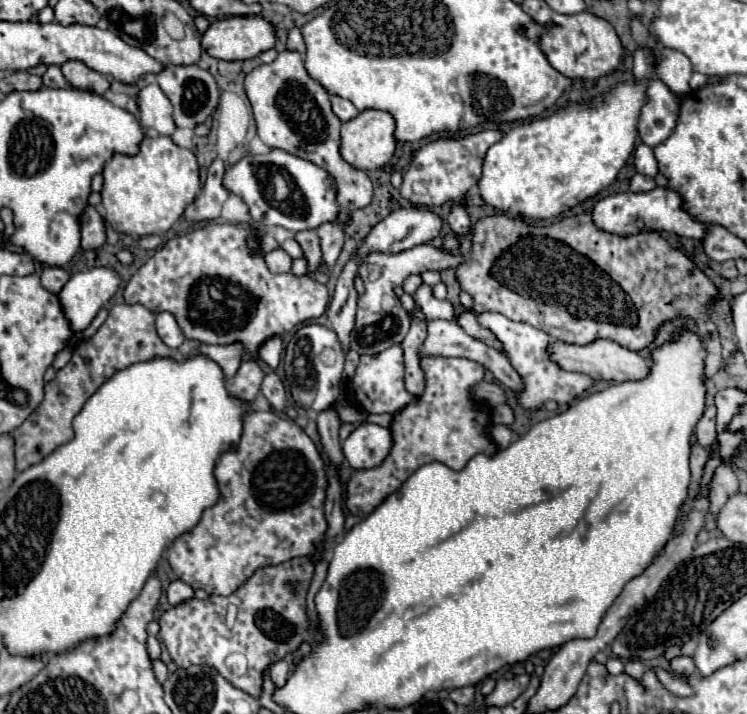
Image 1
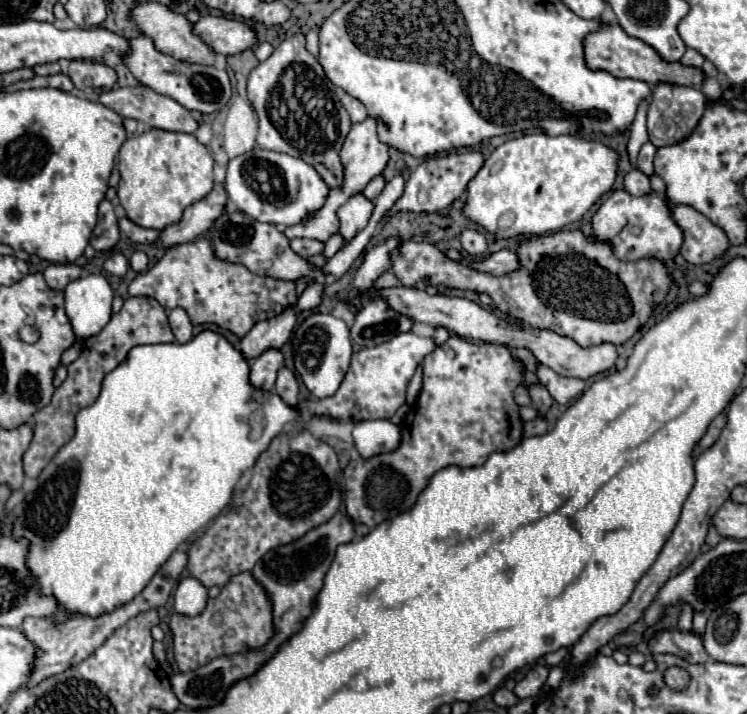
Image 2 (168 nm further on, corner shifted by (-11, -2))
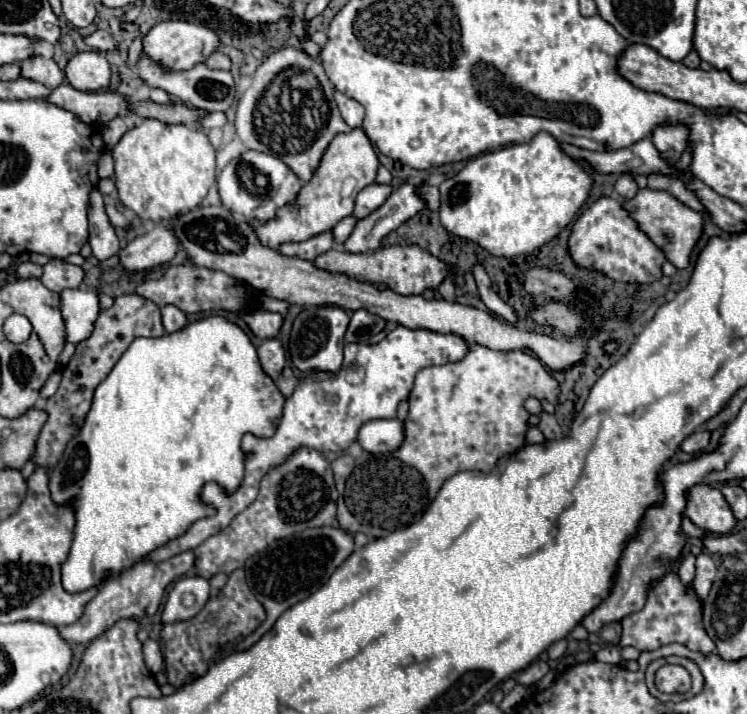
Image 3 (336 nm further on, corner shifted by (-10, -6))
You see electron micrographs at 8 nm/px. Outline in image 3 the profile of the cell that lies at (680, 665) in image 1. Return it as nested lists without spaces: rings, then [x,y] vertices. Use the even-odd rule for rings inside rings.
[[[667,571],[663,579],[655,581],[647,591],[645,607],[637,613],[631,613],[621,619],[621,641],[619,645],[633,645],[639,651],[653,651],[669,643],[681,643],[699,653],[713,653],[715,643],[703,627],[703,603],[697,597],[693,587],[685,587],[675,571]]]

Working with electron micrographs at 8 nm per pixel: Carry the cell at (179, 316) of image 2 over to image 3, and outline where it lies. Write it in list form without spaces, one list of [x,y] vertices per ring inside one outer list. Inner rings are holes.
[[[167,305],[161,309],[161,317],[163,317],[163,327],[165,327],[165,333],[173,333],[173,331],[179,331],[187,325],[187,317],[185,313],[175,307],[175,305]]]

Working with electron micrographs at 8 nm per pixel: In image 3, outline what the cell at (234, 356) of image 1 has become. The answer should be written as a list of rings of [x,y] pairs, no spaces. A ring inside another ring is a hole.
[[[253,311],[253,313],[247,313],[243,319],[251,327],[253,335],[257,335],[261,339],[275,337],[283,323],[283,317],[279,313],[271,313],[271,311]]]

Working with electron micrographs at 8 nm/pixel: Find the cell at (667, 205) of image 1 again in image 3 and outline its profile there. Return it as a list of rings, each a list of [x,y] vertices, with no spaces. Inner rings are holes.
[[[603,197],[587,207],[573,223],[567,241],[567,253],[573,263],[587,271],[599,271],[613,281],[621,283],[653,283],[663,277],[661,265],[665,255],[639,231],[637,223],[621,207],[619,199]]]

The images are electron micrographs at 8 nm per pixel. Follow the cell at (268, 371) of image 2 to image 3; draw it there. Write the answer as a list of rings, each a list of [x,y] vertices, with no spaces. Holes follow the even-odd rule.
[[[265,339],[261,345],[259,345],[259,361],[263,365],[263,369],[273,377],[277,379],[277,375],[283,371],[285,367],[285,351],[283,351],[283,345],[279,339]]]

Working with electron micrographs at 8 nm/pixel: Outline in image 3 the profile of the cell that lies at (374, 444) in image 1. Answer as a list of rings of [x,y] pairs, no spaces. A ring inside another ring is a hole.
[[[399,419],[367,421],[359,429],[357,441],[369,453],[391,453],[403,443],[403,423]]]

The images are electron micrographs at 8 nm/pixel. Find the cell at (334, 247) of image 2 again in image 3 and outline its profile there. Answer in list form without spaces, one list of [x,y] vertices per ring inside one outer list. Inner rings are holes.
[[[349,215],[347,219],[341,219],[341,221],[335,225],[335,229],[333,229],[335,241],[337,241],[337,243],[343,243],[343,241],[351,235],[351,231],[353,231],[355,223],[357,223],[357,219],[355,219],[353,215]]]

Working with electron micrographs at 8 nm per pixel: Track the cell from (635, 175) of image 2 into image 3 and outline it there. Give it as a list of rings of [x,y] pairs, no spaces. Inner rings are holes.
[[[621,175],[619,179],[617,179],[617,183],[615,183],[615,193],[617,195],[621,195],[623,199],[631,199],[631,197],[635,197],[635,193],[637,193],[637,183],[635,183],[635,179],[633,179],[633,175]]]

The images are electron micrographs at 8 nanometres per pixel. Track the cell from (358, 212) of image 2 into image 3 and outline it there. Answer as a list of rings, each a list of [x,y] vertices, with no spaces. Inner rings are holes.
[[[371,183],[367,185],[355,199],[355,211],[353,217],[363,219],[367,217],[371,211],[375,211],[379,205],[385,203],[385,199],[391,195],[391,185],[381,185],[381,183]]]

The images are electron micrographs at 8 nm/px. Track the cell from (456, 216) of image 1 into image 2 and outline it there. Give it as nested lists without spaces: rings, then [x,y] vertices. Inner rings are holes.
[[[464,229],[460,233],[460,243],[462,243],[462,249],[472,257],[482,257],[488,249],[486,237],[476,229]]]

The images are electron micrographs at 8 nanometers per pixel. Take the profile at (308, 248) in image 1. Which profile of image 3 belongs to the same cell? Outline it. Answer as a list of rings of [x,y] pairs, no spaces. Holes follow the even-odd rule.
[[[351,129],[349,133],[339,133],[327,145],[327,151],[319,161],[315,175],[299,189],[299,195],[295,197],[295,201],[289,203],[287,207],[281,207],[275,219],[269,219],[267,223],[261,223],[257,219],[251,221],[251,227],[257,239],[265,247],[277,249],[283,243],[305,241],[313,235],[333,229],[343,217],[353,213],[353,203],[357,193],[375,181],[377,167],[379,167],[377,153],[369,137],[363,133],[363,129]]]

